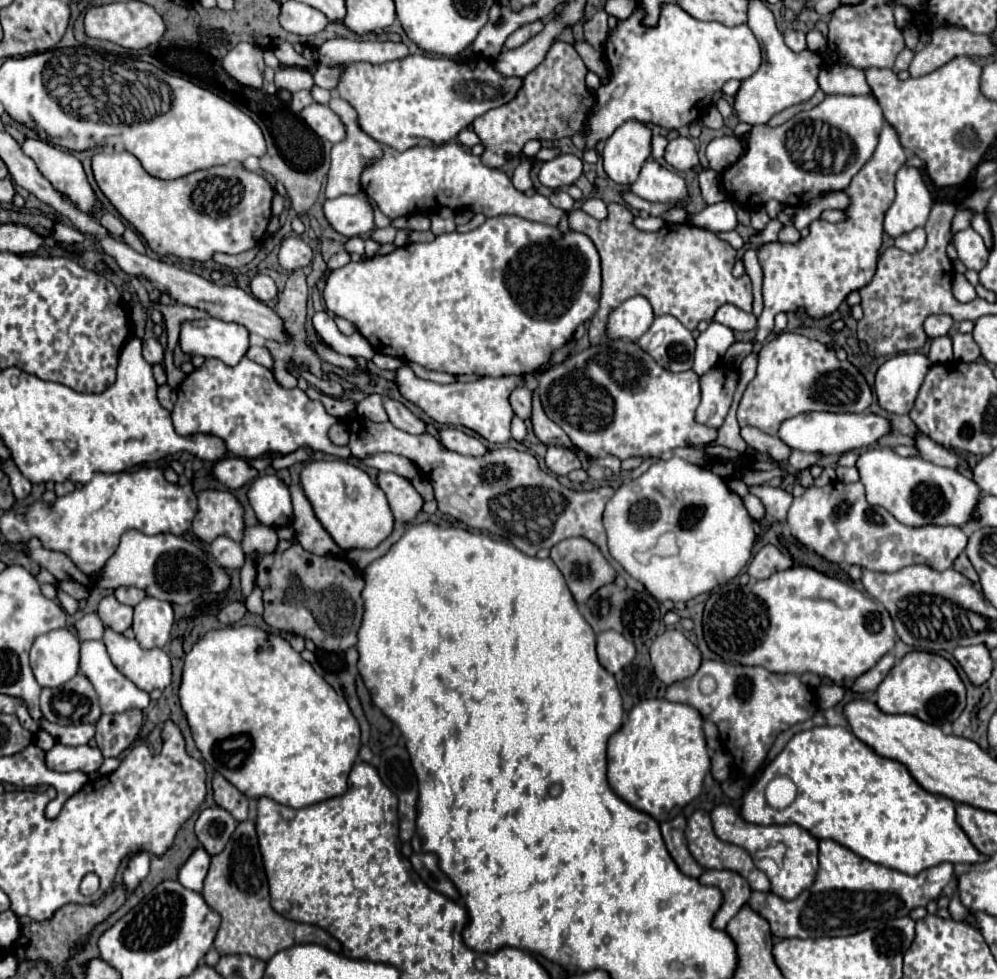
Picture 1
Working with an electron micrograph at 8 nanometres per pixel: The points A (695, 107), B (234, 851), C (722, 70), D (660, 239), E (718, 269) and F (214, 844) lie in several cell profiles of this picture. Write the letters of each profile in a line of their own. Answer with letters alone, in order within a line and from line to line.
A C
B
D E
F

